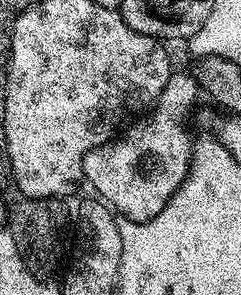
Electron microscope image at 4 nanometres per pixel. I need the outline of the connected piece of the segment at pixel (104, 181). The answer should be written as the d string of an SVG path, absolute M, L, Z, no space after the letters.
M171 71L158 99L158 109L154 110L159 112L151 111L142 118L147 120L142 120L139 124L131 123L109 144L101 144L84 158L82 174L85 183L90 183L99 192L95 193L119 217L136 222L156 218L172 194L176 194L178 187L185 182L189 173L190 153L190 144L186 144L186 135L190 133L188 117L195 111L194 103L198 96L200 97L200 85L191 73L189 76L186 72Z

